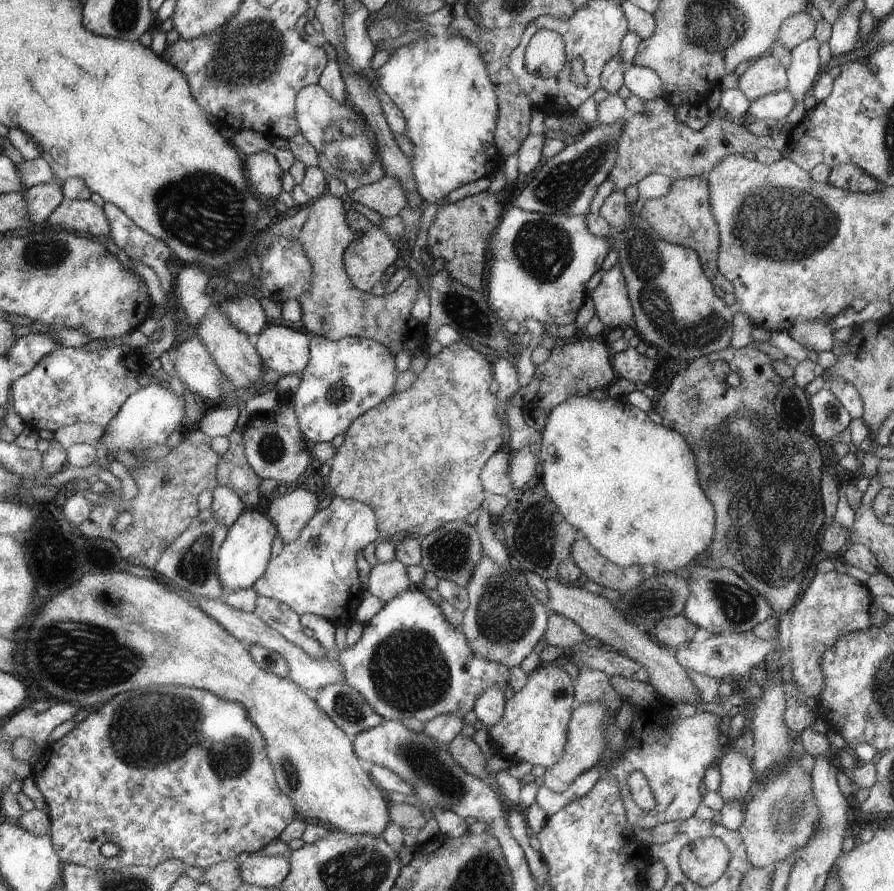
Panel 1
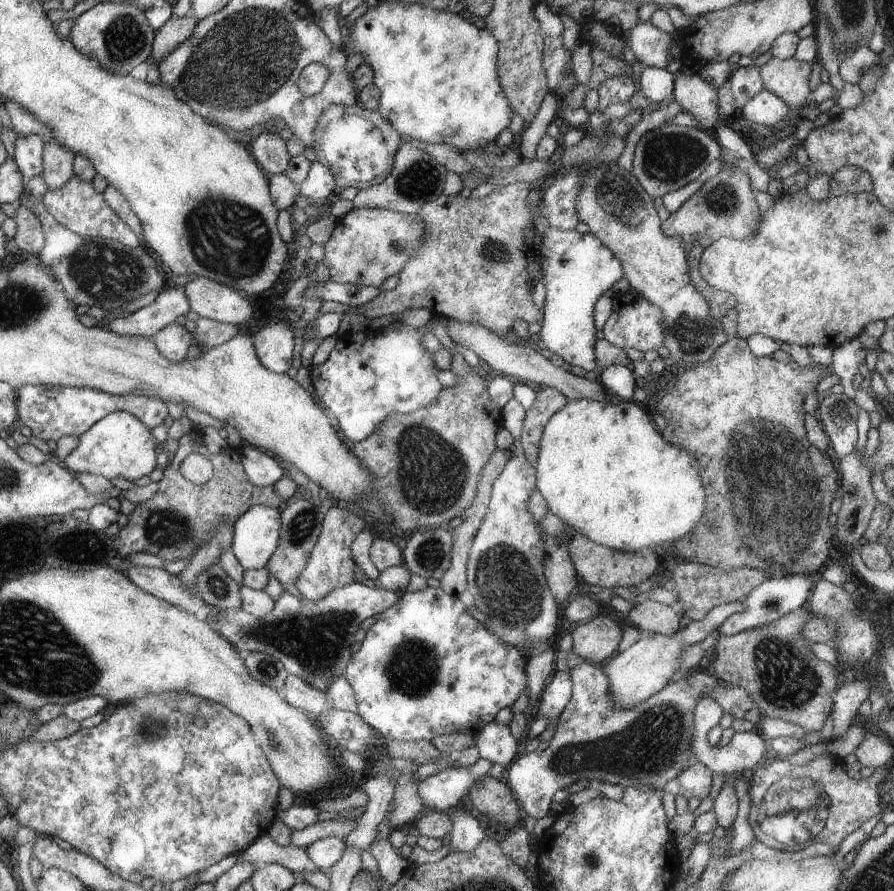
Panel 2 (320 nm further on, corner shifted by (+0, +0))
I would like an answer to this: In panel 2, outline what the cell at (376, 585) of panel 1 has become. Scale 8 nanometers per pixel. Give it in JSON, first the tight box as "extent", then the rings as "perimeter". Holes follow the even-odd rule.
{"extent":[207,583,401,693],"perimeter":[[[356,583],[346,585],[332,590],[324,599],[314,600],[306,597],[296,596],[284,592],[282,597],[275,602],[276,607],[267,616],[260,619],[256,616],[247,614],[243,609],[236,611],[220,611],[208,615],[207,624],[216,624],[218,634],[241,655],[250,653],[263,653],[276,658],[286,670],[287,675],[298,676],[302,681],[310,684],[313,688],[326,693],[332,685],[332,679],[342,677],[350,663],[352,652],[336,652],[336,650],[346,650],[354,642],[354,634],[360,628],[360,622],[365,622],[366,618],[374,617],[384,613],[391,608],[401,598],[401,593],[384,589],[382,586],[371,584]]]}

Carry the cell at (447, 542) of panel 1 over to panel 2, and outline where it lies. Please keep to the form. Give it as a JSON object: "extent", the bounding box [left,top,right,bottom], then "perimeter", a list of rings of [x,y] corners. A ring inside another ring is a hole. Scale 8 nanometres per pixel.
{"extent":[402,526,452,580],"perimeter":[[[442,526],[420,530],[406,542],[402,550],[403,564],[411,574],[440,580],[450,568],[452,543],[450,528]]]}

